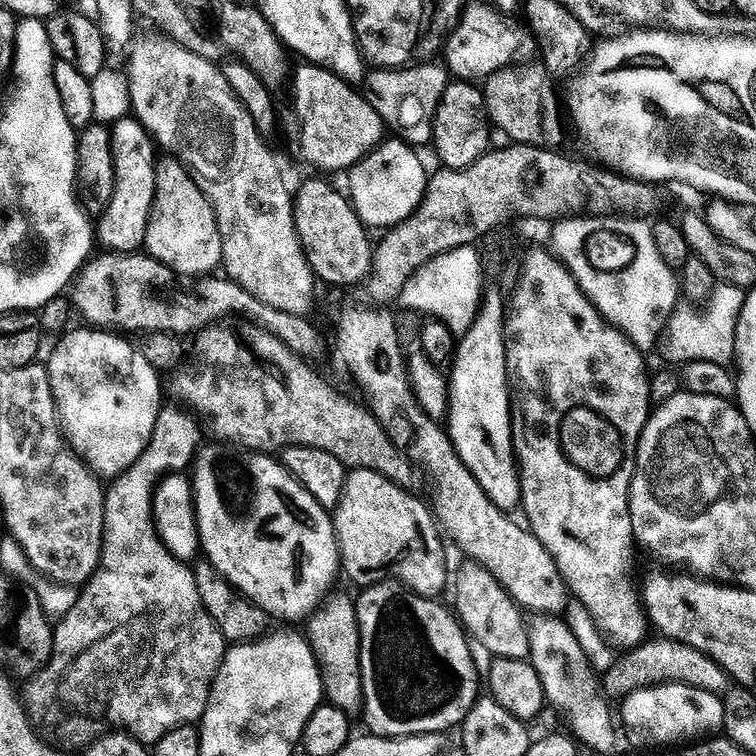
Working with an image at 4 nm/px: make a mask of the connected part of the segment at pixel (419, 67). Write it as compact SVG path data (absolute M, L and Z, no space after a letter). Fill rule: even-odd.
M417 64L400 68L389 68L387 70L369 71L362 80L362 95L366 102L370 102L370 106L374 106L374 110L378 110L378 114L385 122L389 129L392 128L399 139L407 142L409 145L416 144L432 144L432 118L436 115L437 104L440 101L445 89L450 83L450 72L447 67L439 68L436 64Z

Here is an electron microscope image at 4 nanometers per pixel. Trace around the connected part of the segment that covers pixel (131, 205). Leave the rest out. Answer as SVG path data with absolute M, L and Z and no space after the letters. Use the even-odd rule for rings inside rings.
M127 116L121 120L117 120L113 124L110 132L112 158L114 159L114 191L112 197L107 203L106 211L102 220L96 226L96 238L97 241L106 247L107 251L114 254L132 254L139 251L145 240L145 231L148 228L149 214L152 212L153 194L156 189L156 171L155 171L155 154L152 154L152 146L154 148L153 141L148 137L148 134L138 122L137 119Z

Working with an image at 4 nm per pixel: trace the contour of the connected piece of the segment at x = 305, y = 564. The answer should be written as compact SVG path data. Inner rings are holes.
M268 454L245 457L244 472L240 468L228 472L232 479L228 492L224 492L223 478L216 476L214 457L195 461L196 476L191 481L203 555L208 555L207 563L214 565L241 596L247 596L269 617L303 621L325 603L336 575L342 572L333 517L329 509L314 502L279 459Z

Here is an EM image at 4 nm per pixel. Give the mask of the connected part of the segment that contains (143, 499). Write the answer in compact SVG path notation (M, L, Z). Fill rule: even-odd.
M165 407L156 418L154 434L146 450L126 471L115 477L111 481L112 488L110 484L107 489L100 565L88 583L79 589L73 608L59 617L54 628L51 660L39 673L41 678L52 674L52 684L56 684L60 672L80 656L80 672L84 672L84 680L92 680L92 684L84 684L84 692L88 692L88 688L92 688L92 696L100 692L104 700L92 700L92 704L108 708L108 712L112 712L112 716L108 716L112 729L119 729L121 724L124 727L121 729L127 730L136 740L141 736L163 736L171 728L200 722L212 693L212 681L220 672L226 651L223 634L202 606L195 571L185 561L177 560L161 542L152 514L160 481L165 476L191 469L193 464L192 428L176 409Z

